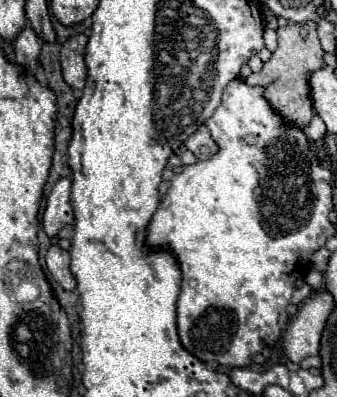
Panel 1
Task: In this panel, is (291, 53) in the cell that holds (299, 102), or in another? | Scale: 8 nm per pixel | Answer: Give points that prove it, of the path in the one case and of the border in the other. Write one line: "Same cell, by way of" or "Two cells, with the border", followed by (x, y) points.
Same cell, by way of (292, 78)

